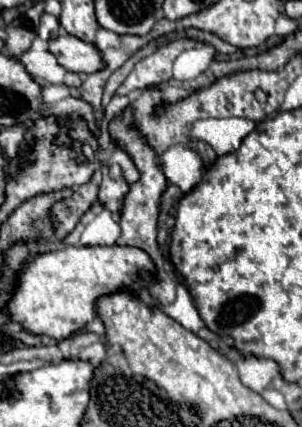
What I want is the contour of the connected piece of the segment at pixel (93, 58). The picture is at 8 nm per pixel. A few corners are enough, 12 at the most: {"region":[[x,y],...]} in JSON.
{"region":[[63,34],[49,50],[69,72],[105,68],[95,44]]}

